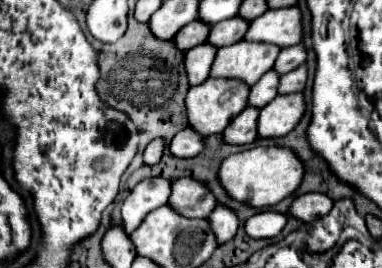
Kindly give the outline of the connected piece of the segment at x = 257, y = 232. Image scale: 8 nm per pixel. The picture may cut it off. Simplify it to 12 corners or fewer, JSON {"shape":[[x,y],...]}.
{"shape":[[259,212],[243,224],[249,238],[277,236],[287,216]]}

